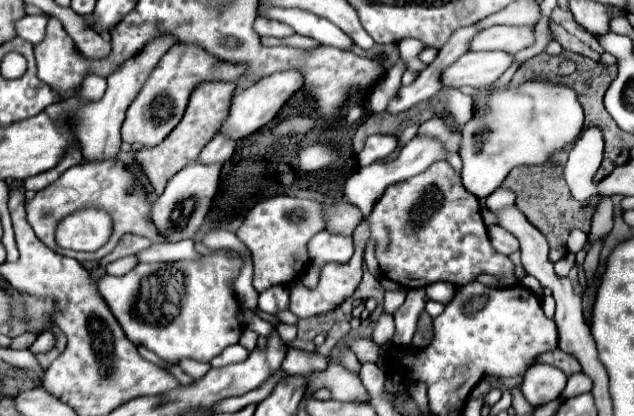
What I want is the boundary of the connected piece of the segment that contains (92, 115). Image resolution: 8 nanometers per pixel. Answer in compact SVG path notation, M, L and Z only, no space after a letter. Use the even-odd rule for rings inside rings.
M172 34L152 38L148 42L148 46L144 46L144 52L138 52L136 56L126 60L124 64L120 64L120 68L116 68L108 76L108 88L106 88L106 94L102 96L102 100L80 104L80 98L70 98L70 100L64 100L62 104L48 106L46 114L54 116L54 118L70 116L72 124L76 124L74 132L76 132L76 138L82 144L84 158L88 158L92 162L102 162L102 160L116 158L118 152L120 152L120 126L124 122L128 106L132 104L132 100L136 98L140 88L144 86L144 82L152 74L152 68L156 68L156 64L160 62L160 56L164 56L164 52L168 52L168 48L172 48L176 42L178 42L176 36L172 36Z

